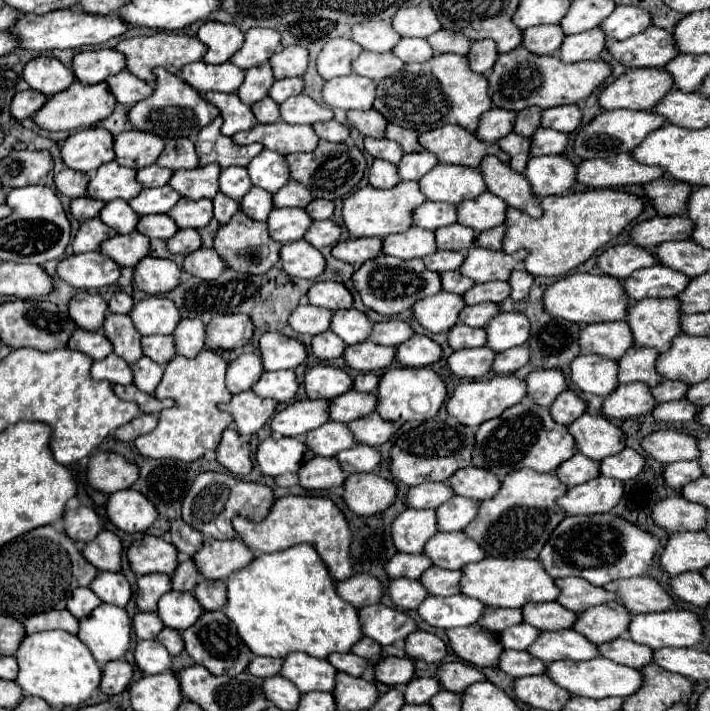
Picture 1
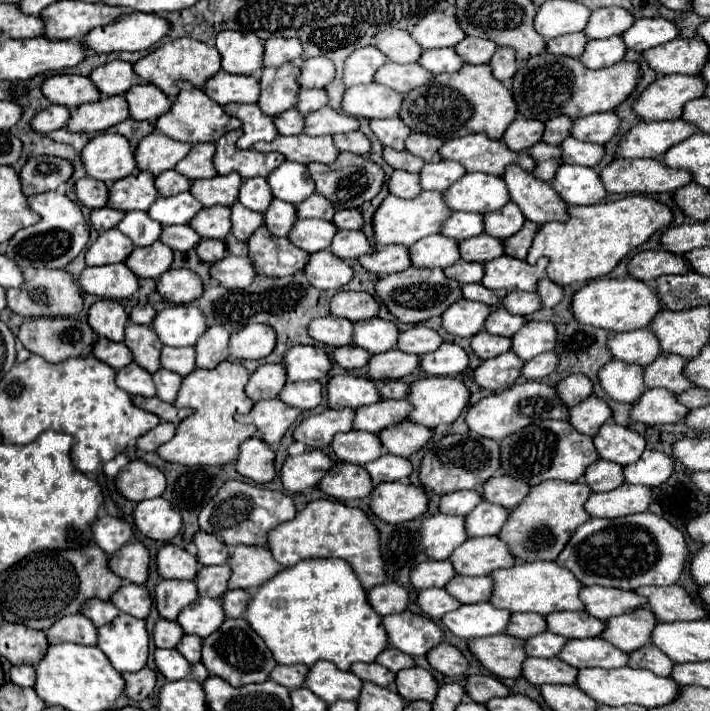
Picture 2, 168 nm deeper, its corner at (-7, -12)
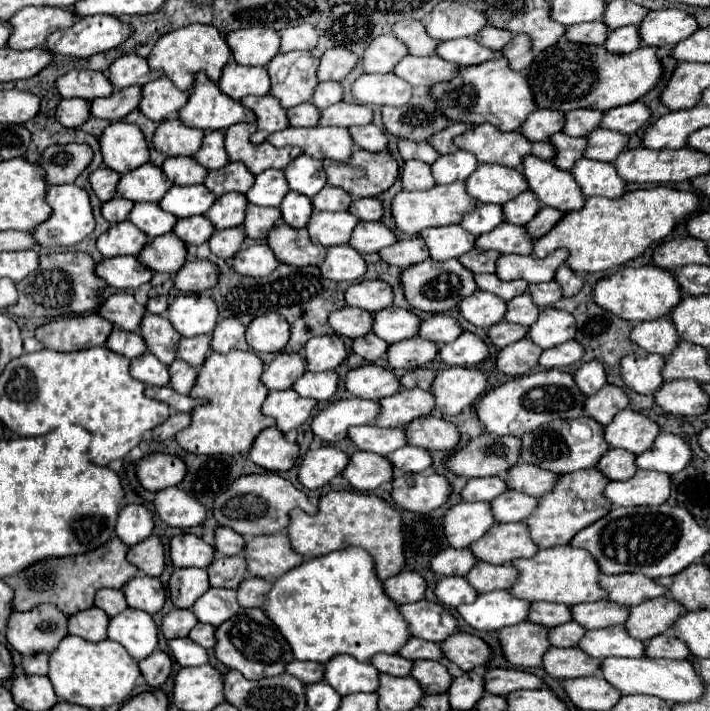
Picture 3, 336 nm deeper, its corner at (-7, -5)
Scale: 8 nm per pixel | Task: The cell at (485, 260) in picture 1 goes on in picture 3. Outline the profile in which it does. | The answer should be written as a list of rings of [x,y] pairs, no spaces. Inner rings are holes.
[[[557,249],[549,253],[545,259],[537,259],[533,255],[501,255],[497,259],[497,277],[503,281],[523,279],[529,283],[551,281],[555,269],[567,259],[565,249]]]

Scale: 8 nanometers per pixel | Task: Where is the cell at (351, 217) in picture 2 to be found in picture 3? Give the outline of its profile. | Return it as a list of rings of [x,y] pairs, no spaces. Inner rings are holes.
[[[371,197],[371,199],[357,199],[351,203],[349,211],[359,217],[359,221],[379,221],[381,219],[381,201],[379,197]]]

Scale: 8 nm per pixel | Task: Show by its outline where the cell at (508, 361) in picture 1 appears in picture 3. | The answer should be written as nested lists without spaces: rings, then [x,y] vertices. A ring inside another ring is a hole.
[[[567,341],[567,343],[561,343],[557,347],[551,347],[551,349],[545,349],[539,357],[539,365],[543,369],[553,369],[553,367],[565,367],[565,365],[571,365],[575,361],[579,361],[583,355],[583,347],[577,343],[577,341]]]

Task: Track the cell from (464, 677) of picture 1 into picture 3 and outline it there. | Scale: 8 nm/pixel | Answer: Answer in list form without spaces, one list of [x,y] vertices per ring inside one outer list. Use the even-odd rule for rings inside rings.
[[[489,669],[485,673],[485,691],[491,695],[507,695],[517,689],[539,689],[539,677],[519,669]]]

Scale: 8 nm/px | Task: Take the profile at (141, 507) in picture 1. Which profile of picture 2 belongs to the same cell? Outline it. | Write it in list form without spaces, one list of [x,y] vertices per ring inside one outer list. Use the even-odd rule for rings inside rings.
[[[161,496],[139,502],[135,506],[133,518],[135,518],[135,526],[145,536],[161,542],[169,542],[183,528],[181,514],[175,512],[175,508],[171,508],[171,502]]]

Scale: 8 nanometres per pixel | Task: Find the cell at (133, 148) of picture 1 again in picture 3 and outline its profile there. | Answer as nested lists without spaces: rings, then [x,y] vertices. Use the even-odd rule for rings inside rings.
[[[177,119],[161,121],[153,135],[153,147],[165,157],[193,155],[203,139],[203,131],[181,125]]]

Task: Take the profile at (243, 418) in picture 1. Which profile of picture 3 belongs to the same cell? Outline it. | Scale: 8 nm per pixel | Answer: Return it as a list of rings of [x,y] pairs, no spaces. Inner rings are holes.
[[[293,389],[287,391],[271,391],[263,403],[263,415],[269,415],[277,421],[277,429],[287,433],[289,429],[297,429],[313,411],[317,401],[299,397]]]

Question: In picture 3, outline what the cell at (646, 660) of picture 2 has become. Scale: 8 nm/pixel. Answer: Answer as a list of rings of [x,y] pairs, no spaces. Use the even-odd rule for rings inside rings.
[[[669,633],[669,637],[657,635],[657,637],[649,639],[645,643],[645,655],[655,657],[655,659],[687,659],[687,657],[691,657],[687,645],[683,645],[683,641],[679,641],[671,633]]]

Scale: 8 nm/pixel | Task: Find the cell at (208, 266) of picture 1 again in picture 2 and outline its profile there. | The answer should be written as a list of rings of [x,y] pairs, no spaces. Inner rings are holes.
[[[225,256],[211,268],[211,278],[225,288],[247,288],[257,276],[257,270],[247,256]]]

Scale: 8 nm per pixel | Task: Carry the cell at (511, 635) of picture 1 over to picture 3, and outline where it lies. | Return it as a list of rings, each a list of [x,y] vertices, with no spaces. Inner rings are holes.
[[[569,621],[549,629],[549,643],[553,647],[575,647],[583,635],[585,635],[585,629],[579,623]]]

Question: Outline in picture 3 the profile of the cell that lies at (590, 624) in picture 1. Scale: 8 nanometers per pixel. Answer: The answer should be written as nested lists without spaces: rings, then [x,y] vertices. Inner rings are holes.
[[[671,597],[649,599],[629,609],[625,629],[633,639],[645,641],[671,629],[675,617],[681,617],[681,613],[683,607],[671,601]]]

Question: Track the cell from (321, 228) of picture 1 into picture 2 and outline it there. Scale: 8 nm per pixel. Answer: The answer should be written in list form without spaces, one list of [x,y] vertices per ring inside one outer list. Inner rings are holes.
[[[339,230],[335,234],[329,250],[343,260],[355,260],[359,256],[371,254],[373,244],[365,238],[365,234],[361,230]]]

